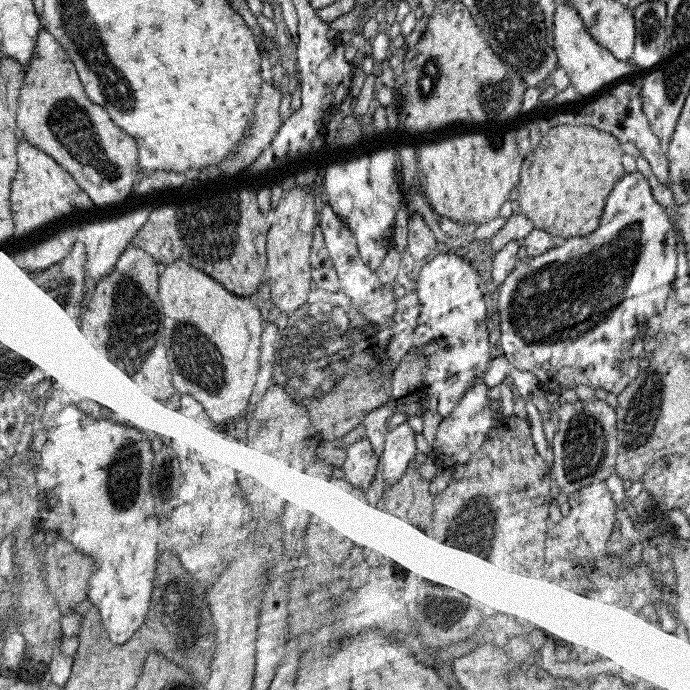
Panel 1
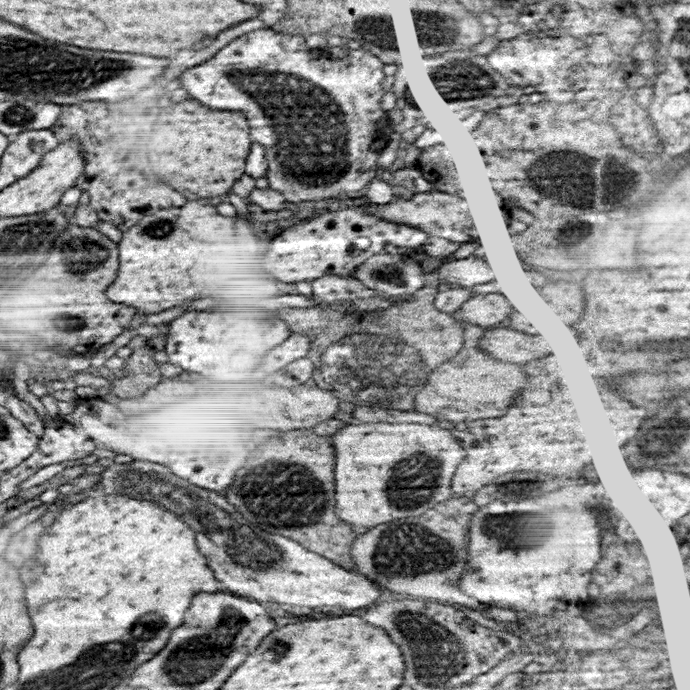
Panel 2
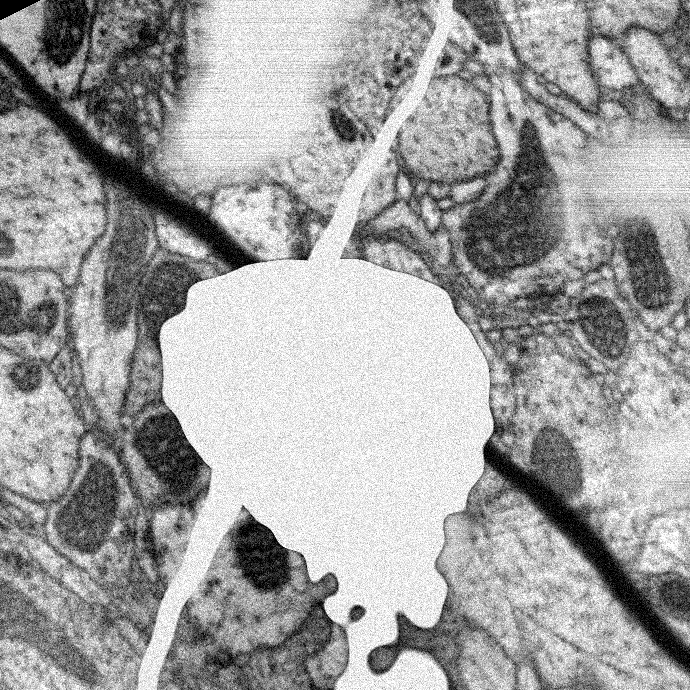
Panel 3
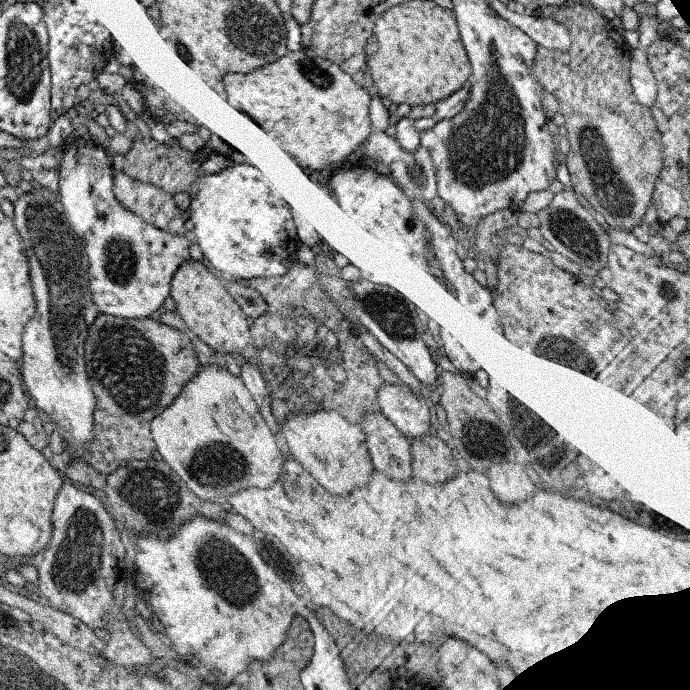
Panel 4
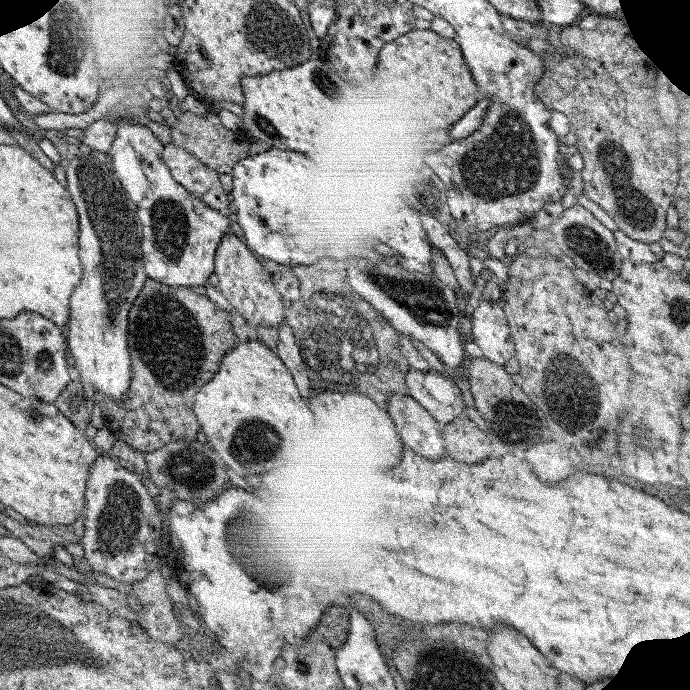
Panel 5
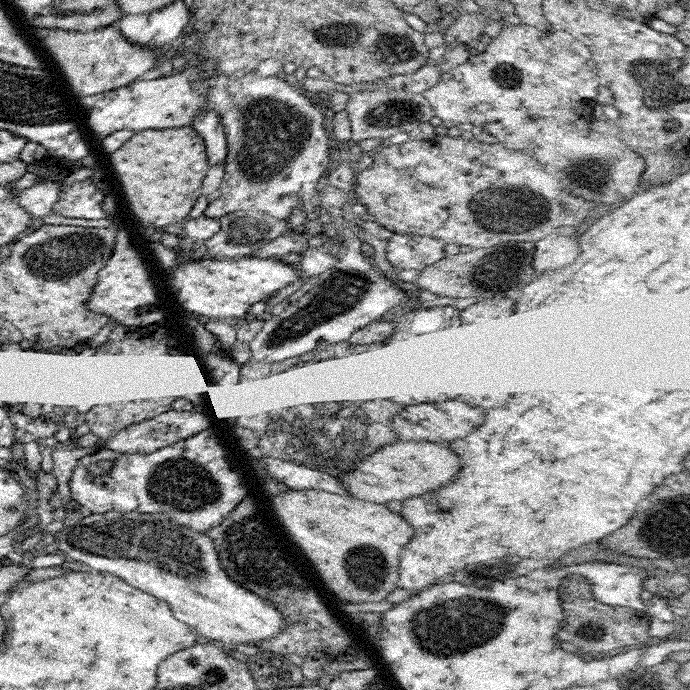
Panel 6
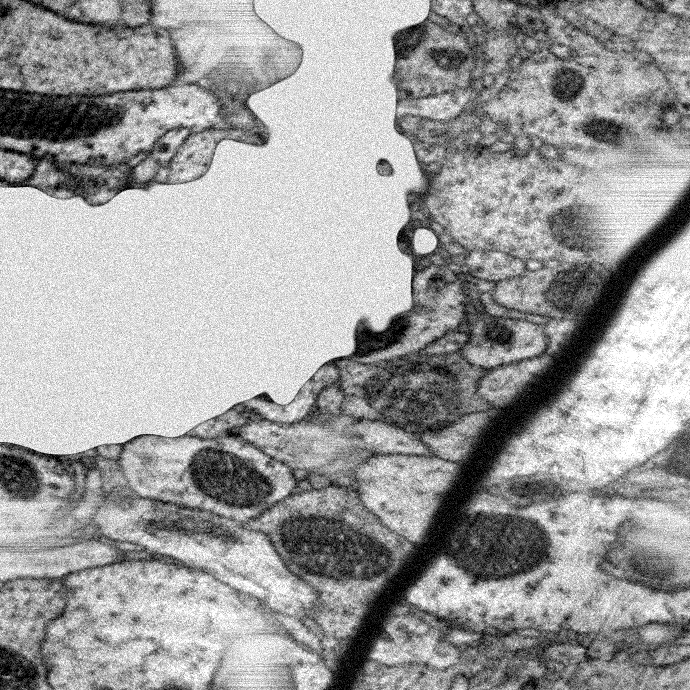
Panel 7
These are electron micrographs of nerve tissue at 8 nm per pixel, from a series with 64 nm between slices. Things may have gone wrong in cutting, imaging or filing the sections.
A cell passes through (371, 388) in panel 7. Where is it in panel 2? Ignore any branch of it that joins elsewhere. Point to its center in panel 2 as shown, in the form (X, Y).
(381, 359)

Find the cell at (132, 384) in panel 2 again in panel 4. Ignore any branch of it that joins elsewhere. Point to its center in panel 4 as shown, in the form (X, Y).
(176, 171)

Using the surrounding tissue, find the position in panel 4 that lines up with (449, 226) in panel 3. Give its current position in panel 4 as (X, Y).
(430, 150)

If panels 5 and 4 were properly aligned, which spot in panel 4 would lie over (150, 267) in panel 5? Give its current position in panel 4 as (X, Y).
(100, 299)

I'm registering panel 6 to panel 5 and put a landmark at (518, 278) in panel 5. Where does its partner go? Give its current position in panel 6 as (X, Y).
(381, 196)

